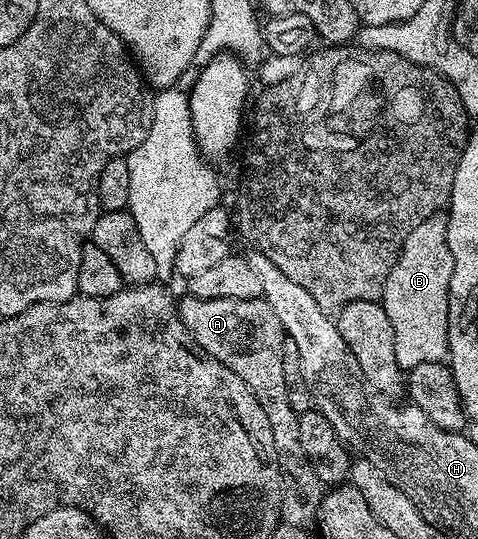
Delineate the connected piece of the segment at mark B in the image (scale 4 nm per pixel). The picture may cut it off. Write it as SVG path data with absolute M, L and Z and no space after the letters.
M439 213L430 215L402 243L402 251L398 255L392 273L386 279L386 288L382 290L380 300L382 308L388 313L388 321L392 321L394 340L396 341L396 361L404 369L424 365L424 361L443 362L447 358L448 345L448 301L450 300L450 282L452 281L452 253L448 249L446 236L446 215Z

